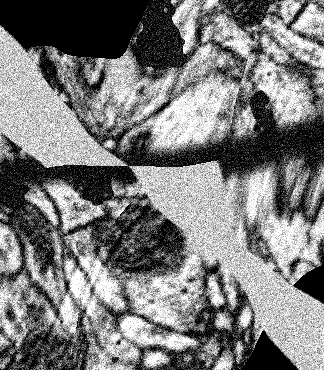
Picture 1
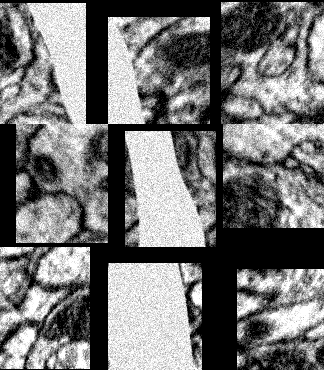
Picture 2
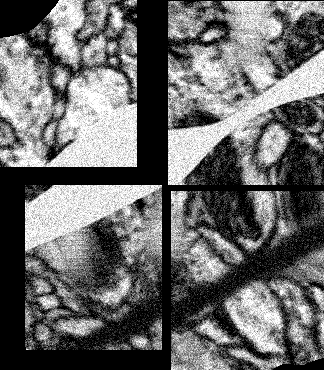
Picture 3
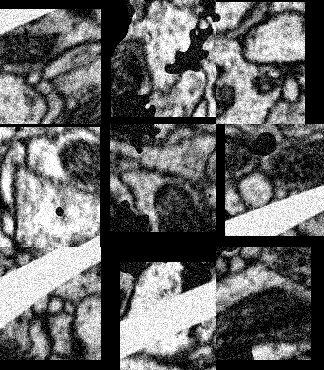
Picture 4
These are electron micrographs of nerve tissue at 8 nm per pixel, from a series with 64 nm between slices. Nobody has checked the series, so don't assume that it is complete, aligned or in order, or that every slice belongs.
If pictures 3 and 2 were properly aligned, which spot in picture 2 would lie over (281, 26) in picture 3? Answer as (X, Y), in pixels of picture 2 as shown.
(323, 362)

